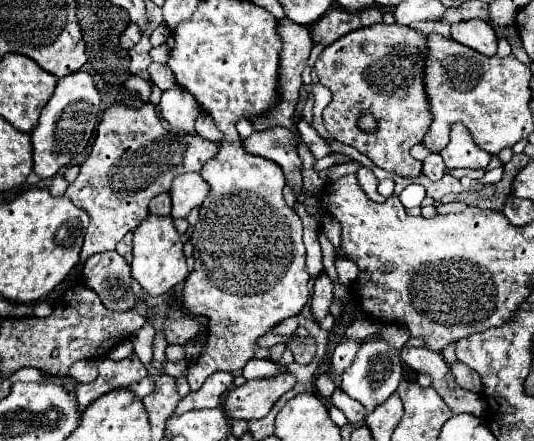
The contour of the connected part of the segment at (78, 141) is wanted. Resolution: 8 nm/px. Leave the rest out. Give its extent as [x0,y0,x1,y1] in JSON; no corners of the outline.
[31,70,101,178]

